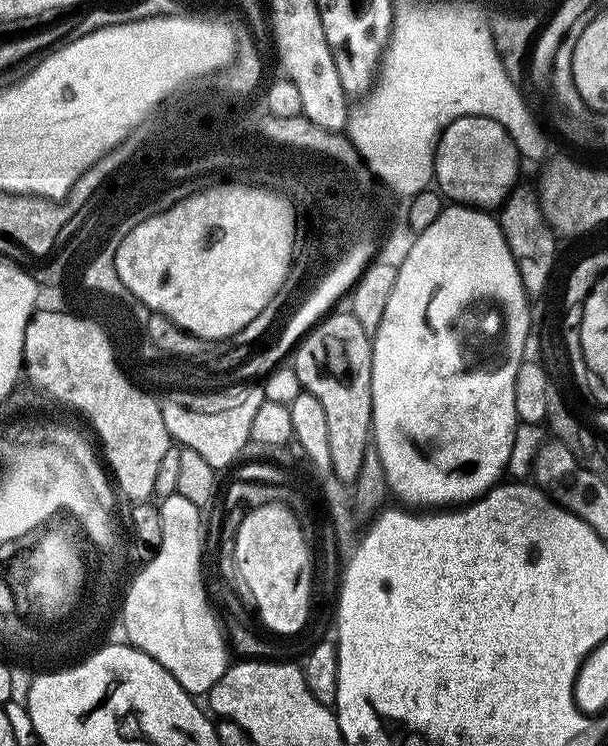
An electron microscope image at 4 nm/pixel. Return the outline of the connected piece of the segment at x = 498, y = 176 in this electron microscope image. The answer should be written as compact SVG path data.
M459 116L448 121L436 141L432 162L434 184L452 199L449 201L484 210L492 206L488 204L499 205L517 183L516 160L516 146L498 122L485 116Z

